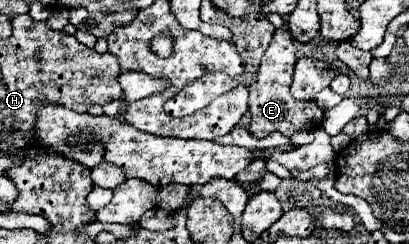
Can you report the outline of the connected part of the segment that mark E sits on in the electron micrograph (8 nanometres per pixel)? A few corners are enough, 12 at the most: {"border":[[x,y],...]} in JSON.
{"border":[[275,30],[249,86],[249,132],[315,130],[323,110],[289,92],[297,50]]}

